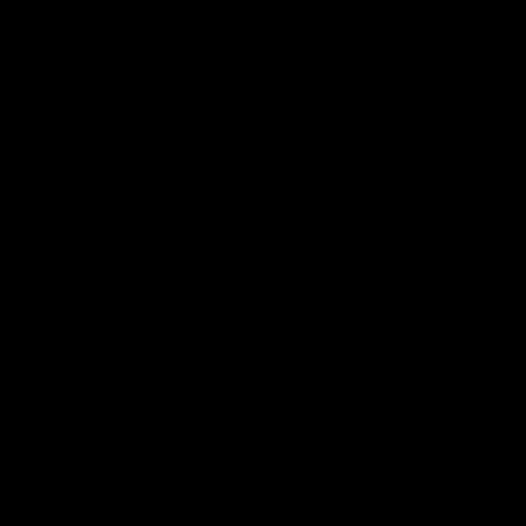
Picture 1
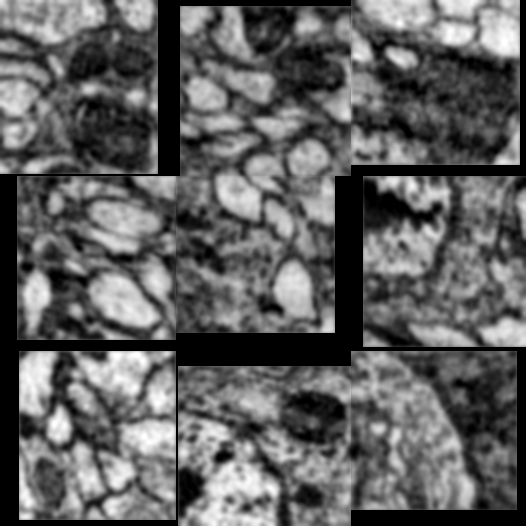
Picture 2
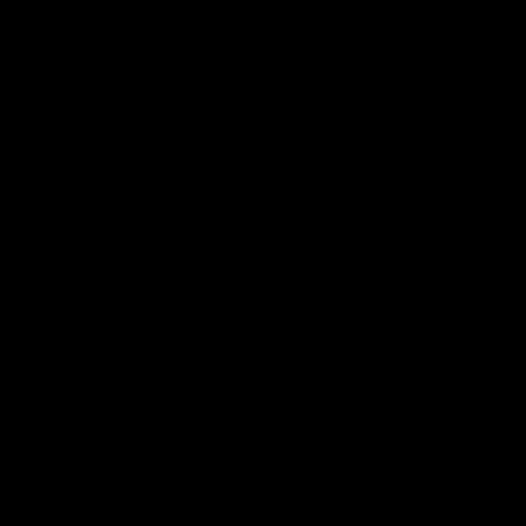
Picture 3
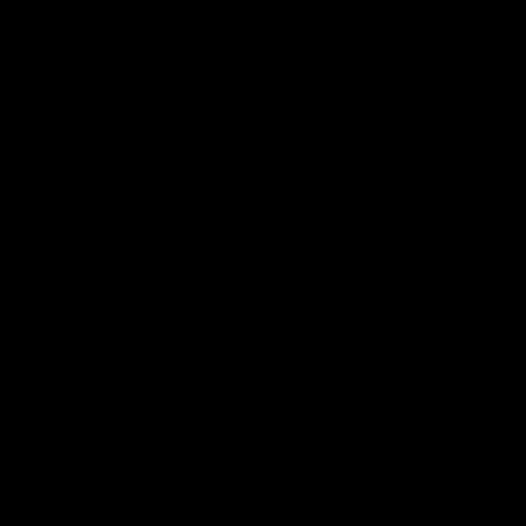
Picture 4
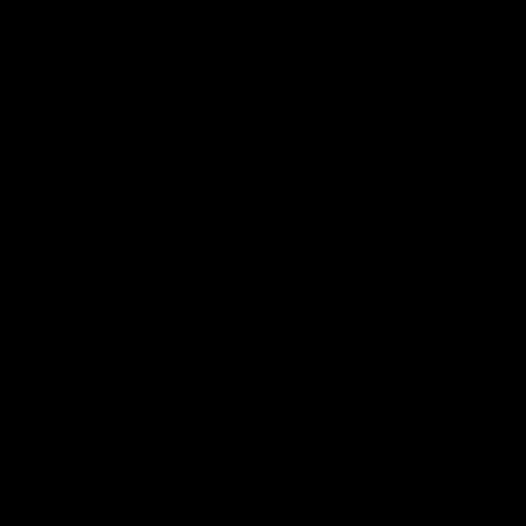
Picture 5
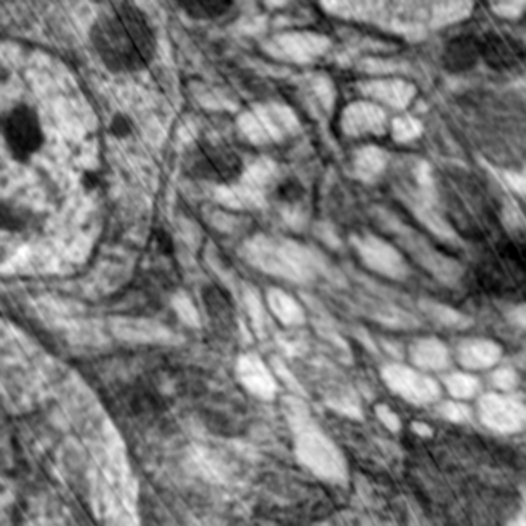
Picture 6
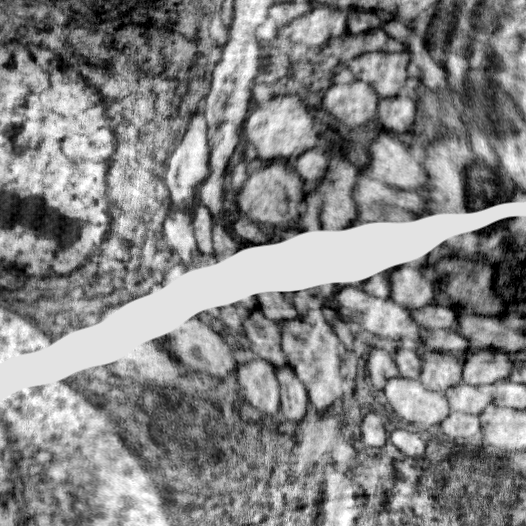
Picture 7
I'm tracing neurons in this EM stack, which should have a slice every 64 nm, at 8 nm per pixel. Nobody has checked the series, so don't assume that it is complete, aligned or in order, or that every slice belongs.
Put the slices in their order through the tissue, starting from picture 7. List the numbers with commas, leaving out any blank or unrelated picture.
7, 2, 6

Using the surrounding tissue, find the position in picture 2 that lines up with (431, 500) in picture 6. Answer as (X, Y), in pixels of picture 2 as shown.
(414, 134)

